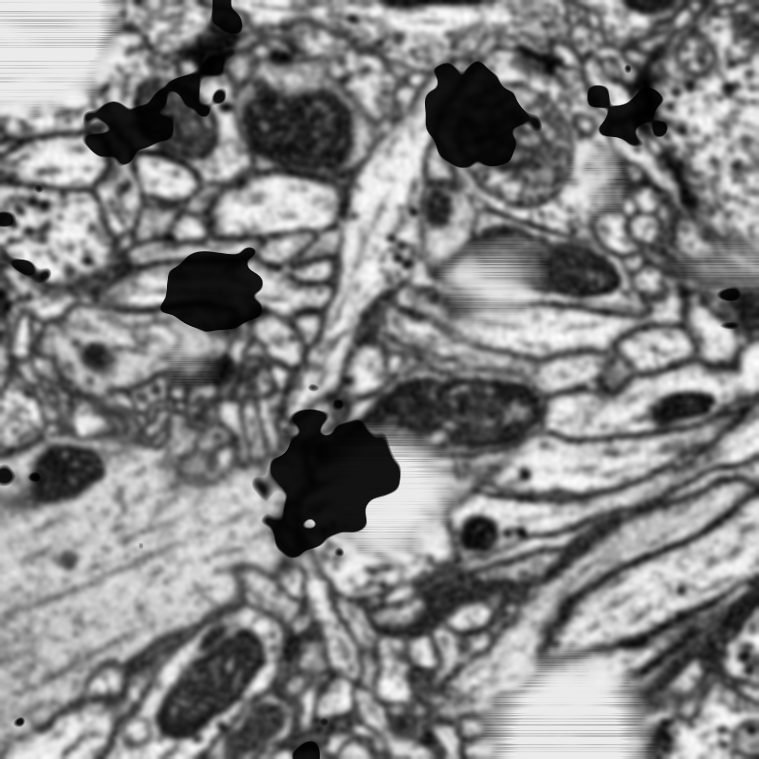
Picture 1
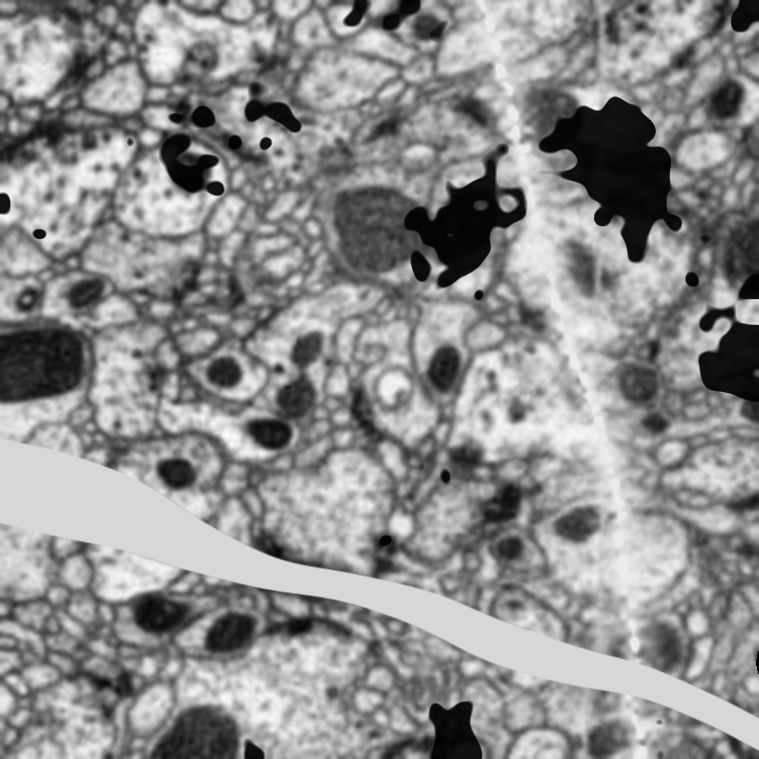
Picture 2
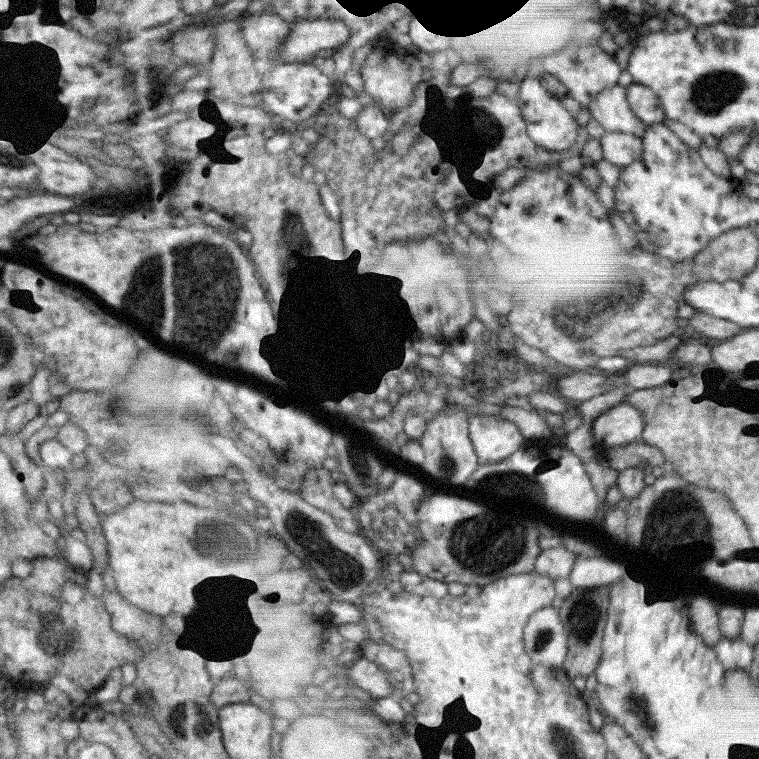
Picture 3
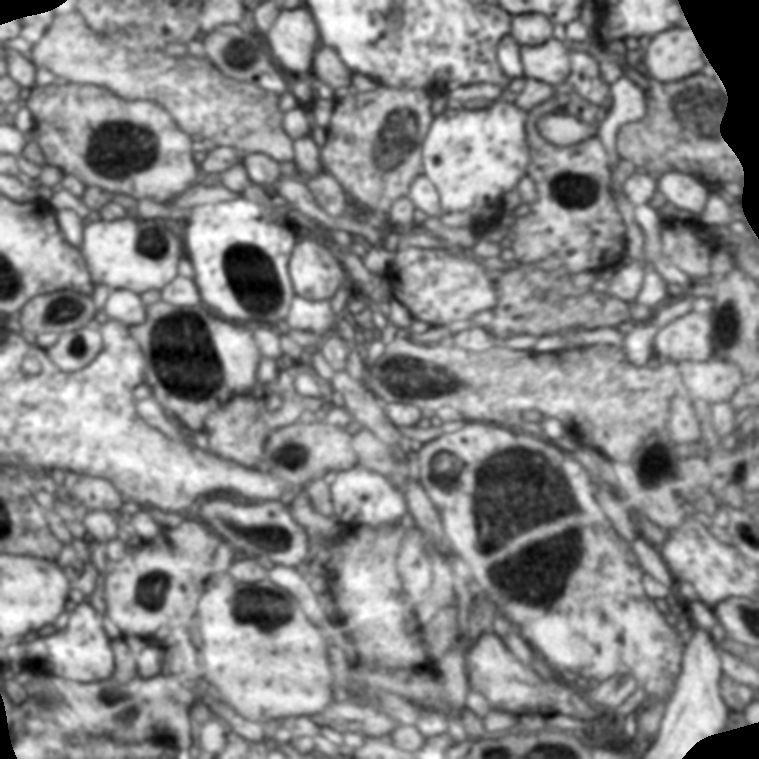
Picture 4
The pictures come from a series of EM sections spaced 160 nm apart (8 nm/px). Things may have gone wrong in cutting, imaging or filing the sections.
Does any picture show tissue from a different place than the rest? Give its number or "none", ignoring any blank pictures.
1

